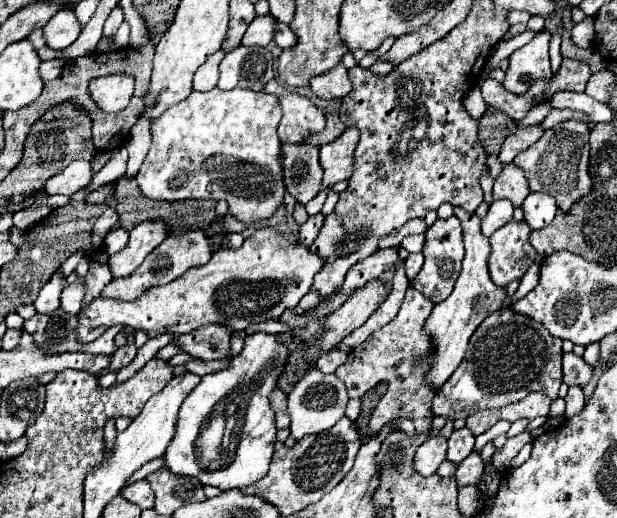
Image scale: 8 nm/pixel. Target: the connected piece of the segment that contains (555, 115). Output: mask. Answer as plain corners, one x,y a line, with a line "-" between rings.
552,109
552,111
548,113
548,117
542,121
542,125
544,125
544,129
550,129
550,127
554,127
556,123
562,123
562,121
568,121
571,119
586,122
589,129
594,127
594,125
588,121
588,116
586,114
570,109

